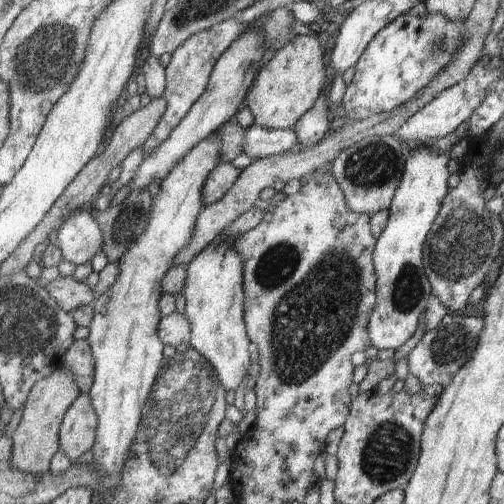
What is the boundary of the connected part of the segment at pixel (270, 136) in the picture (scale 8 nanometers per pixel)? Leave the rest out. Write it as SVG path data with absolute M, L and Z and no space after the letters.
M255 124L245 129L243 152L253 160L295 150L299 142L291 129L267 130Z

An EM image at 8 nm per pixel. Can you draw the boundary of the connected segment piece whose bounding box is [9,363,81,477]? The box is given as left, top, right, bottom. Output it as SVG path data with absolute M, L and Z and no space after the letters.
M62 363L52 375L34 386L25 404L21 421L13 434L14 455L9 466L40 477L43 473L51 472L51 461L60 449L60 430L63 419L71 405L79 398L80 393L75 373Z

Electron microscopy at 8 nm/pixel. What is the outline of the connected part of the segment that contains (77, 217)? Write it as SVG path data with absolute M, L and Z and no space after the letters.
M89 208L75 209L54 235L65 260L75 265L84 265L104 250L104 234Z

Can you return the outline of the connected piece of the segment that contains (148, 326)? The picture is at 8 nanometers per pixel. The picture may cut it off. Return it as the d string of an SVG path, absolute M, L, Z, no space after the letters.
M222 126L205 140L199 141L160 182L161 192L152 197L145 230L117 263L119 274L114 283L97 296L93 304L94 319L87 339L96 366L94 383L89 392L98 414L98 434L93 456L104 474L98 493L118 489L131 445L141 428L143 407L161 372L161 362L165 358L164 342L158 335L163 318L160 310L160 300L164 295L162 284L170 268L175 265L175 257L193 237L198 214L204 206L202 186L210 170L221 163L221 129Z

